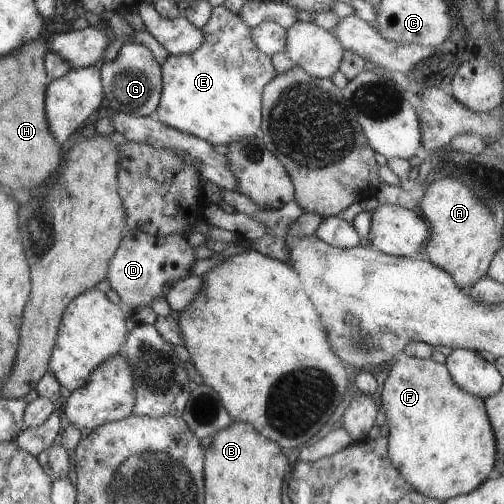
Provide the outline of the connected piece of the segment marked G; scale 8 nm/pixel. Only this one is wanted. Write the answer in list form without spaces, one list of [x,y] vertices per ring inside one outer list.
[[[123,43],[115,58],[100,66],[100,81],[104,96],[96,111],[97,117],[106,115],[107,111],[147,117],[152,116],[158,105],[162,85],[160,63],[146,46],[139,43]]]

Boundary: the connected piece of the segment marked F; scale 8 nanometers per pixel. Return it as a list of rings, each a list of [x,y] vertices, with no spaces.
[[[403,352],[397,354],[381,386],[379,400],[388,426],[386,439],[389,460],[417,492],[430,499],[446,501],[475,490],[492,475],[496,462],[496,441],[484,401],[463,392],[452,381],[444,364],[410,357]]]

